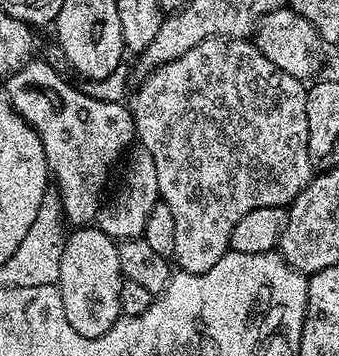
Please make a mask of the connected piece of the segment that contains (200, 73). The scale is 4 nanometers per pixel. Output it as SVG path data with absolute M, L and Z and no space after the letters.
M240 38L203 40L199 44L195 44L195 48L191 48L191 52L183 52L183 56L152 71L142 82L145 83L138 88L137 99L131 102L135 119L135 136L140 145L155 160L156 175L159 178L160 201L165 202L167 208L171 208L171 217L175 219L175 252L172 261L178 271L186 274L202 274L207 272L207 268L219 264L225 255L230 253L231 232L235 228L235 224L239 224L239 220L243 220L243 216L247 216L247 212L251 212L255 208L288 207L289 203L299 196L301 189L309 185L309 180L315 173L315 167L313 167L315 160L309 155L307 148L309 139L307 136L307 86L302 79L291 76L280 70L275 64L271 64L271 60L267 60L267 56L263 56L263 52L252 41Z

